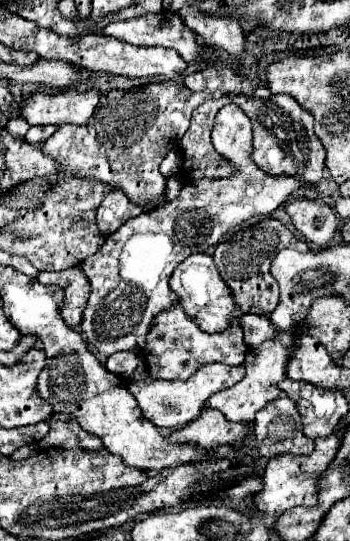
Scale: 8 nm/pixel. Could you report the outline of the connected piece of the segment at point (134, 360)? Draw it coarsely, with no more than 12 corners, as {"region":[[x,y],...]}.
{"region":[[117,352],[107,358],[107,370],[121,378],[139,364],[139,354]]}

